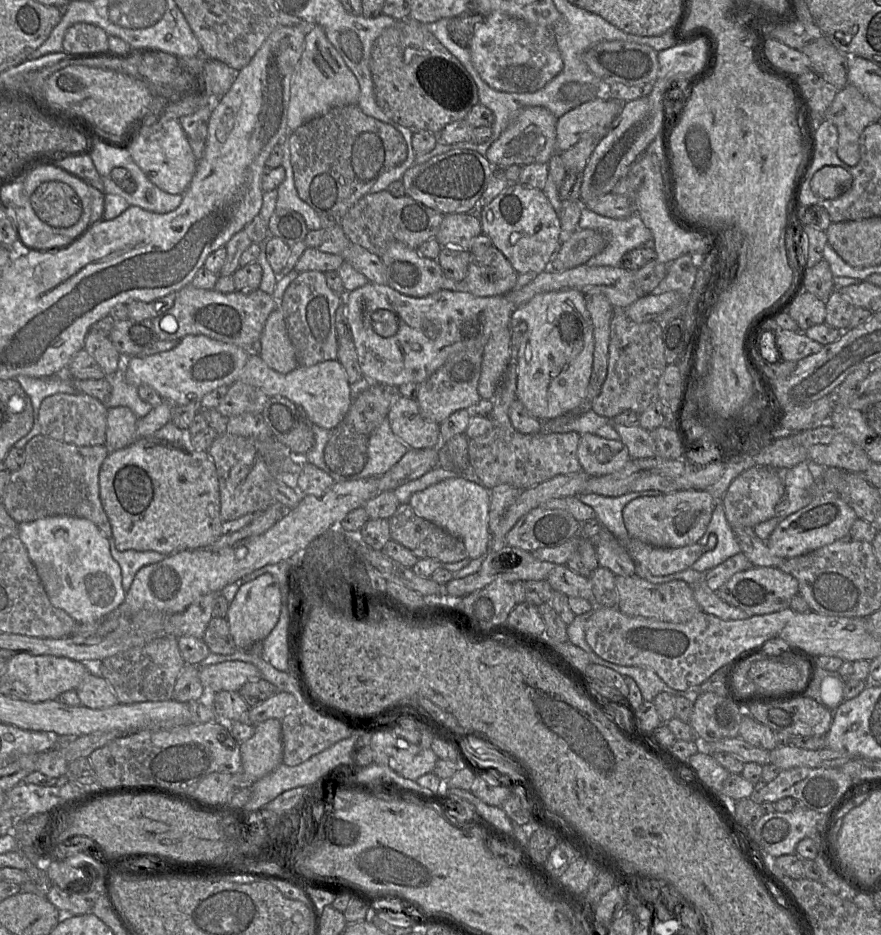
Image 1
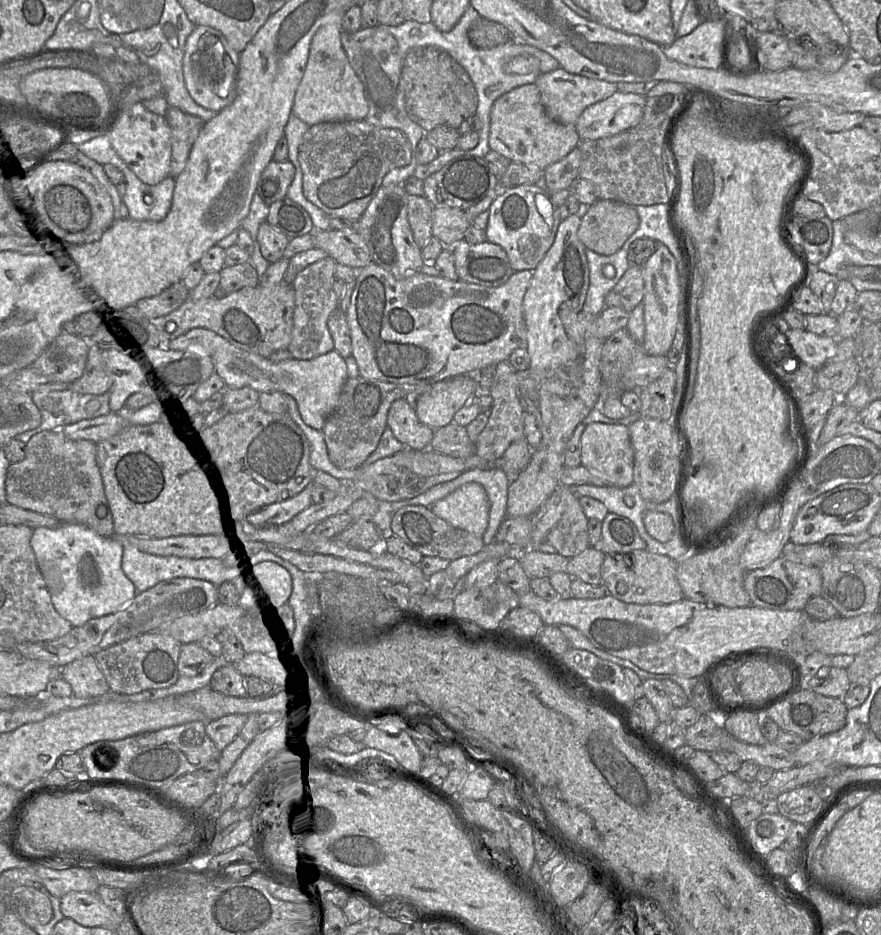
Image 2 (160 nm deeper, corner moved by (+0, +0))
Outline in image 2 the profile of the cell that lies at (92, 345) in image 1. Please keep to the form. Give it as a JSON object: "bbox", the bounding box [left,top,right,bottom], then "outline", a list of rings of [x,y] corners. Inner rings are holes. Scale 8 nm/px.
{"bbox":[70,344,112,395],"outline":[[[89,344],[84,372],[70,384],[70,389],[80,394],[100,395],[109,392],[111,386],[112,378],[105,370],[102,349]]]}

